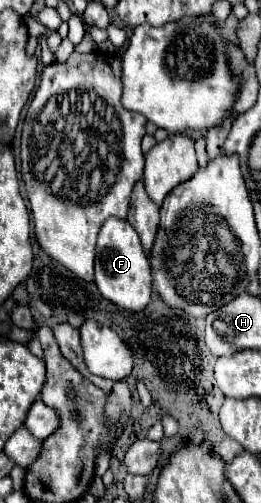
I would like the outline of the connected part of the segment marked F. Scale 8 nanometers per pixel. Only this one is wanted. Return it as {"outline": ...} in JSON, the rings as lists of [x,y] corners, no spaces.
{"outline":[[[111,217],[101,225],[95,247],[95,283],[105,299],[115,303],[121,311],[141,311],[151,299],[151,271],[149,259],[143,251],[141,239],[129,221]]]}

